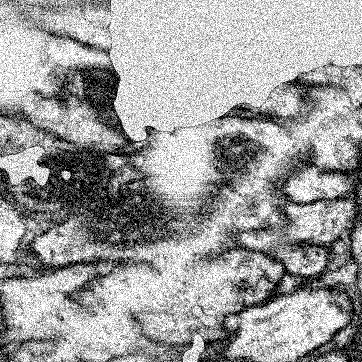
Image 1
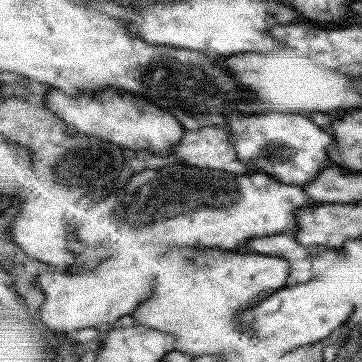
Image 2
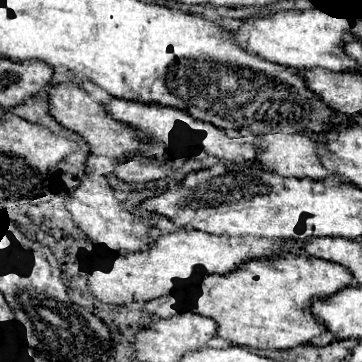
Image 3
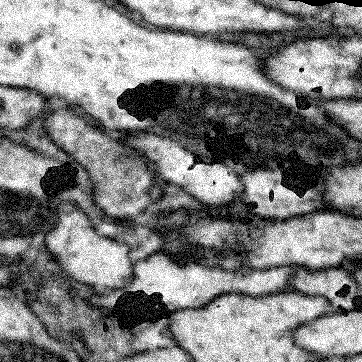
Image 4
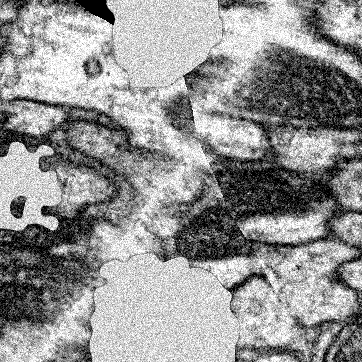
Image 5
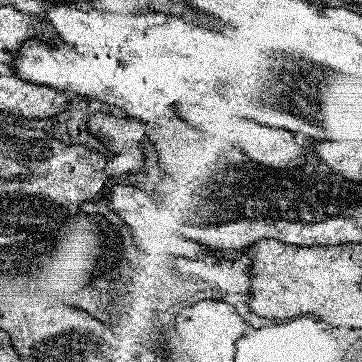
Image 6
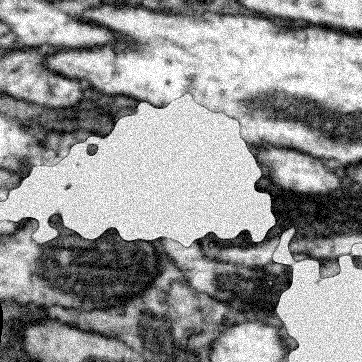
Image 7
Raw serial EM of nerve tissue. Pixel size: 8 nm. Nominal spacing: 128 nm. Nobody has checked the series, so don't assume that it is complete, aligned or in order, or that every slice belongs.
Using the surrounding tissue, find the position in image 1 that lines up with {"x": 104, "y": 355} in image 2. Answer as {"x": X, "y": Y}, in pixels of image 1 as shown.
{"x": 104, "y": 341}

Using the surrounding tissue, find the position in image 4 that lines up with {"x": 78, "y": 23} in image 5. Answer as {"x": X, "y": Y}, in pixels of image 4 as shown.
{"x": 80, "y": 15}

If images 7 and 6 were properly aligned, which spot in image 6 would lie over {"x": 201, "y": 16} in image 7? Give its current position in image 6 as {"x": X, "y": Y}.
{"x": 207, "y": 32}

